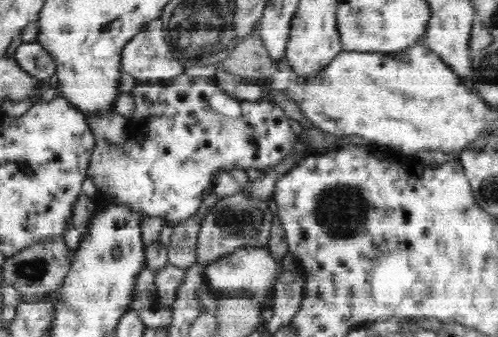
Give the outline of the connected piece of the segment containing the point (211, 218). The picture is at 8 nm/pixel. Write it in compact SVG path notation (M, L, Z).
M245 191L218 199L204 216L198 231L197 263L207 270L210 263L220 261L238 248L267 246L270 241L272 217L273 213L267 203Z

